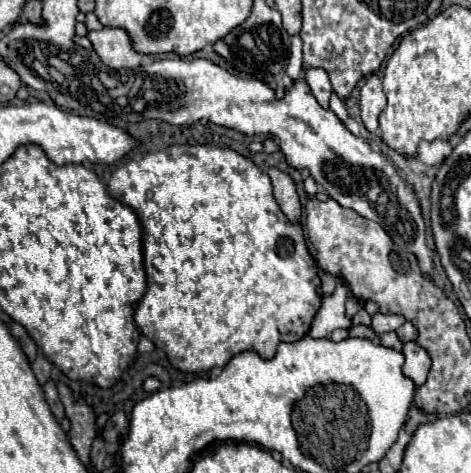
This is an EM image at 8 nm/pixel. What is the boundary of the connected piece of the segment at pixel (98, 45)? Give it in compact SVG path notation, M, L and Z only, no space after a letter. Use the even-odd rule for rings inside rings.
M101 28L89 32L95 52L109 68L137 68L143 62L143 54L133 50L133 42L123 28Z

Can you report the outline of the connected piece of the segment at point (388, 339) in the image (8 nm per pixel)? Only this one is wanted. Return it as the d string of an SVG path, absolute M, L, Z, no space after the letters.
M383 332L383 334L379 334L379 340L381 340L383 346L393 348L393 350L397 350L397 352L403 348L403 342L397 338L395 332Z

